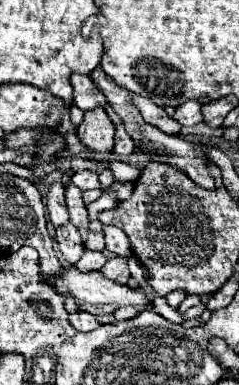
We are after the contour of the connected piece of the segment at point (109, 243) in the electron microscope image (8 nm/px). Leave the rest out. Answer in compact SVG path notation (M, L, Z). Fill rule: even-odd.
M104 227L104 237L106 237L106 249L114 255L120 257L130 257L132 255L132 247L128 237L122 233L122 229L116 227Z

